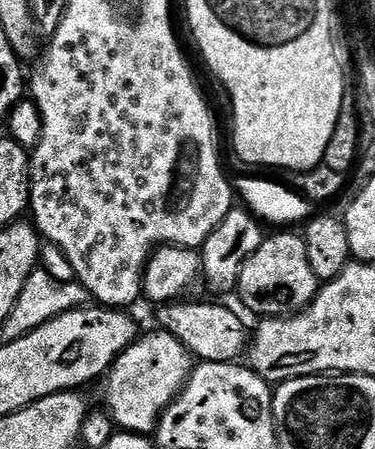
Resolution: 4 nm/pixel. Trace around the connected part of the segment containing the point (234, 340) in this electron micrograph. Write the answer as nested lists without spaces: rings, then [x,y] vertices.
[[[177,300],[172,304],[165,304],[156,312],[157,326],[165,330],[175,340],[179,340],[189,349],[189,353],[194,359],[201,362],[232,362],[236,363],[237,358],[246,353],[247,350],[247,330],[237,319],[237,314],[233,310],[228,310],[225,306],[220,306],[217,302],[185,302],[187,300]]]

